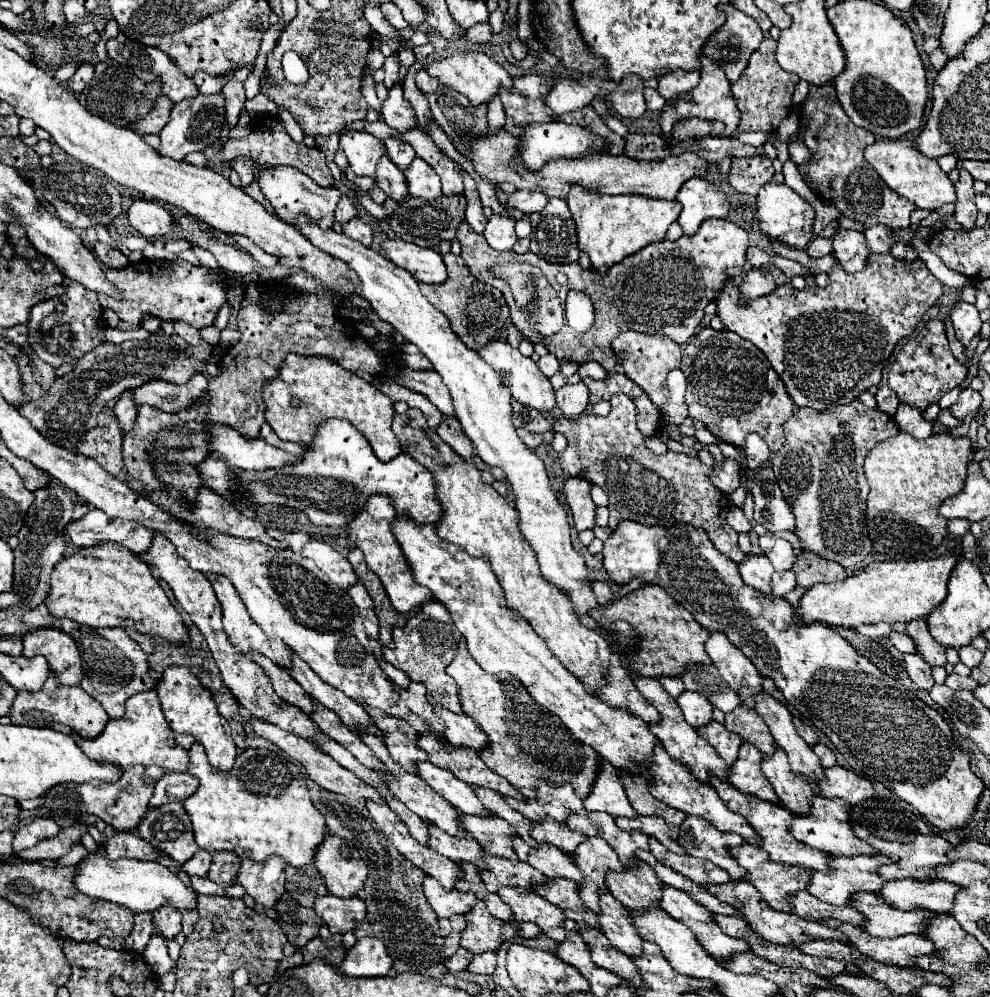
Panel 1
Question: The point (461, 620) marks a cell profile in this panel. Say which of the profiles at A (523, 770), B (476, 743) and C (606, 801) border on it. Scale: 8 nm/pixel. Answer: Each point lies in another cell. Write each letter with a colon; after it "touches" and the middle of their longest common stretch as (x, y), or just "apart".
A: touches (530, 697)
B: apart
C: touches (611, 763)

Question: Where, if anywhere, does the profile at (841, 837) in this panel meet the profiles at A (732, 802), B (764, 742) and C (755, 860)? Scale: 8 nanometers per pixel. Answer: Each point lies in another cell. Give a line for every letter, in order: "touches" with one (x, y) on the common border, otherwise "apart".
A: touches (801, 841)
B: apart
C: apart

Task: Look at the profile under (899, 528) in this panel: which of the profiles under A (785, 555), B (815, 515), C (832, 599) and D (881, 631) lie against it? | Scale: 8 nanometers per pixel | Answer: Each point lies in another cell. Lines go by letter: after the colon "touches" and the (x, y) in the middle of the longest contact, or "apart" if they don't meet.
A: apart
B: touches (868, 484)
C: touches (913, 559)
D: apart

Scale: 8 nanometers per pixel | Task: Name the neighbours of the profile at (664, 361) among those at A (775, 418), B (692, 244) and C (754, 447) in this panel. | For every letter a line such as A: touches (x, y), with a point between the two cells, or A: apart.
A: touches (681, 358)
B: touches (641, 332)
C: apart

